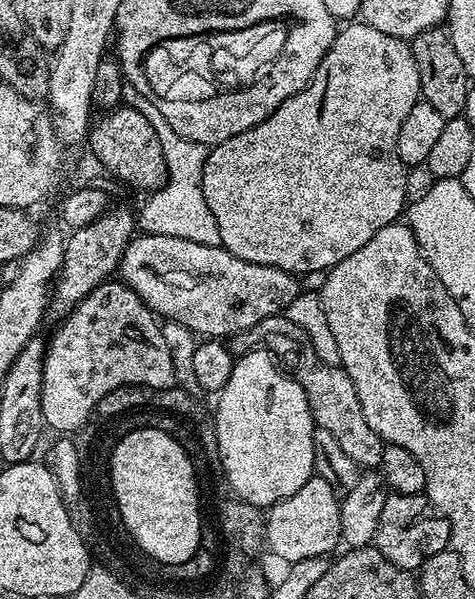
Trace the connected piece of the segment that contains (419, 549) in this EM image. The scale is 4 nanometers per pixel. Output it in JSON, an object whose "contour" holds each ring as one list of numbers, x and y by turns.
{"contour":[[390,492,388,496,389,498,384,498,380,502,375,547,388,561,395,563,400,569,416,570,422,561,447,548,449,523,444,517,431,511,428,497,422,494,399,495]]}

